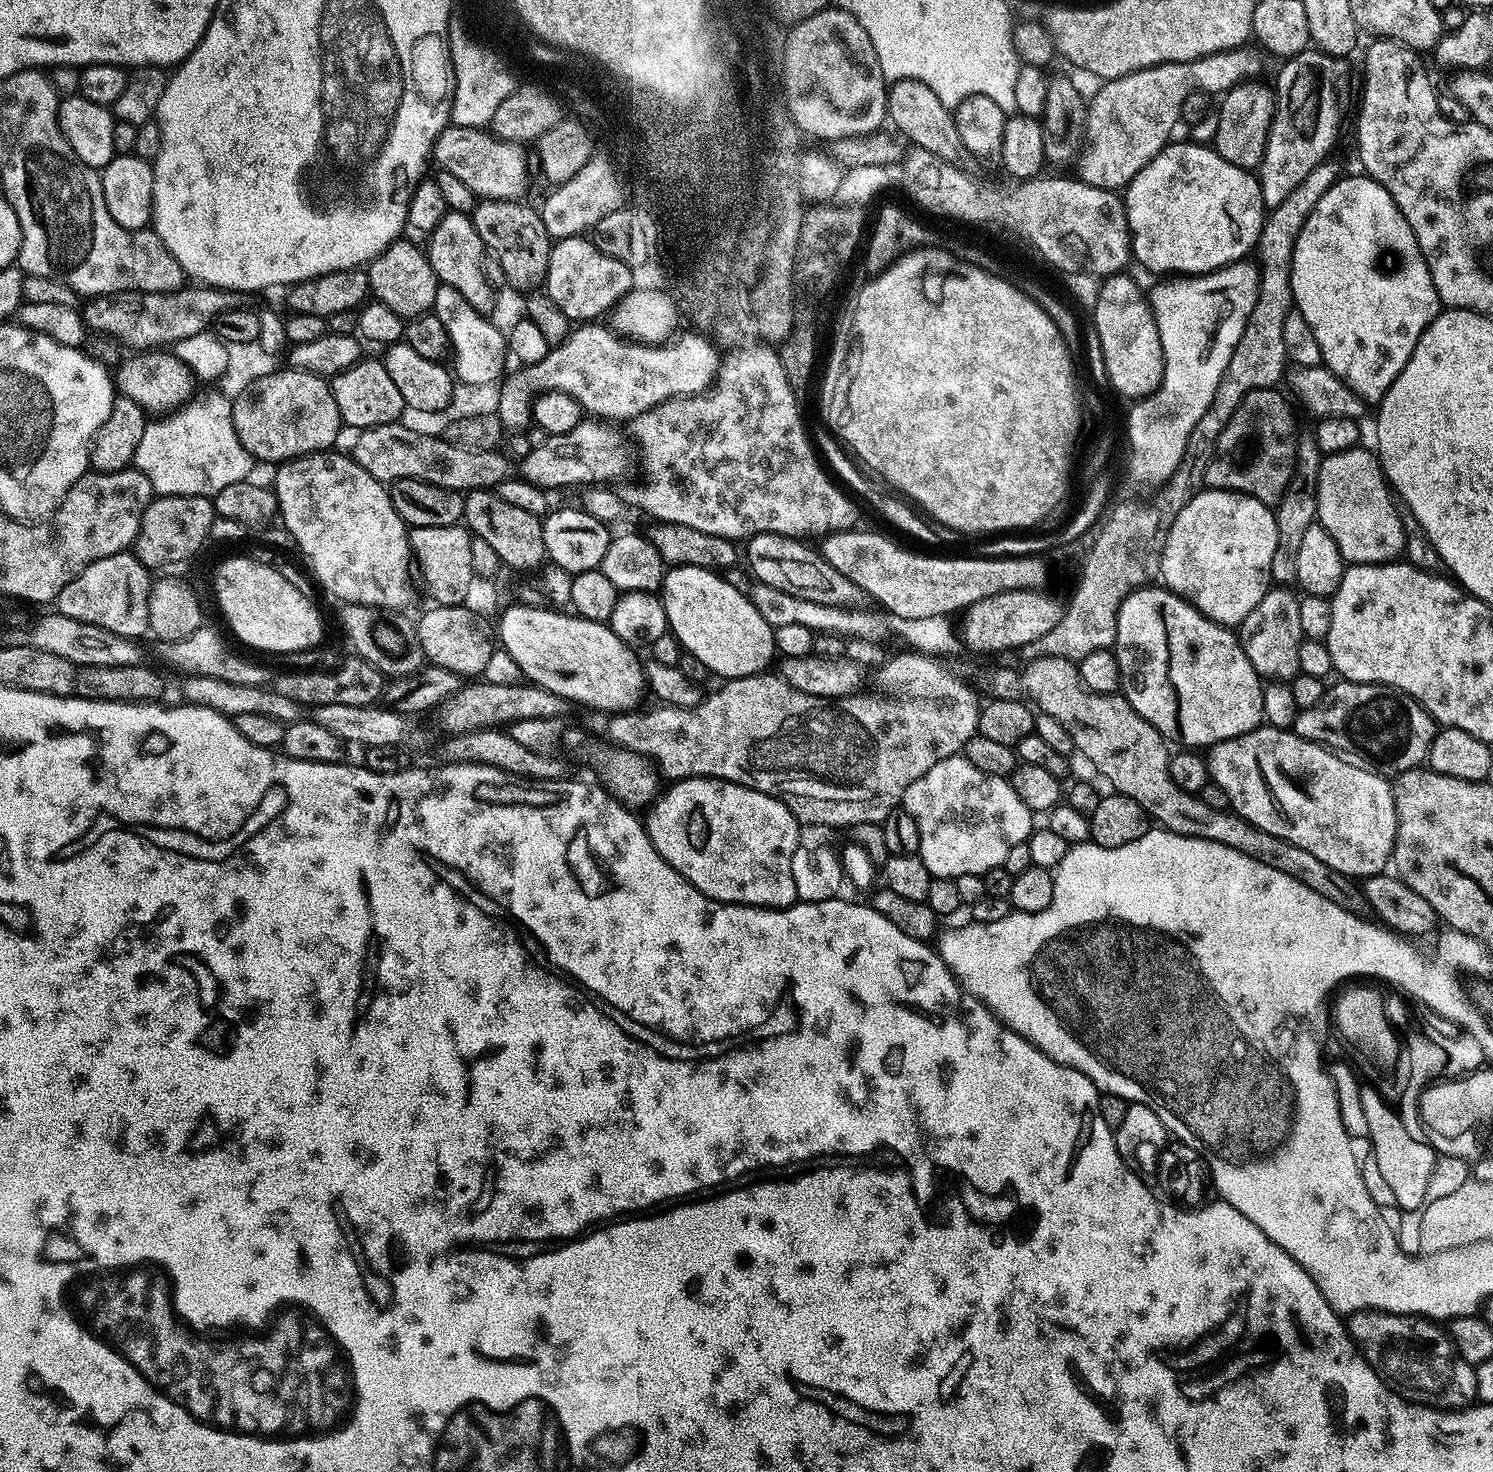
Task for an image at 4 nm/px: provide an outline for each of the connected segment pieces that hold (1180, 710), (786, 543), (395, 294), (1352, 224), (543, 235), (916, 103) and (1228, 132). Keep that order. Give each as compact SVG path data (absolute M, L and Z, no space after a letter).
M1163 586L1138 588L1122 602L1122 606L1118 610L1118 630L1116 631L1114 651L1118 658L1120 686L1124 699L1128 701L1130 706L1134 706L1134 710L1138 710L1138 714L1142 714L1142 718L1146 718L1146 722L1150 722L1150 726L1159 730L1165 741L1171 742L1173 745L1176 743L1176 746L1183 746L1188 750L1204 750L1223 740L1238 738L1264 724L1264 711L1262 710L1264 684L1262 678L1254 670L1254 666L1250 666L1250 658L1246 658L1244 645L1240 643L1237 633L1229 630L1225 625L1215 624L1213 620L1207 620L1195 606L1187 604L1182 597L1168 591Z
M763 532L750 536L746 541L748 562L746 568L759 583L774 586L778 590L786 590L786 594L794 594L794 598L806 598L810 602L818 602L822 606L835 608L859 609L865 603L864 591L846 574L834 570L830 562L826 562L823 551L807 548L807 543L791 536L779 536L776 532Z
M407 238L393 240L386 251L367 265L368 287L371 295L390 306L394 314L405 318L423 316L432 312L432 303L438 294L441 283L436 279L428 261L427 251Z
M1359 174L1360 176L1348 176L1345 178L1337 179L1334 186L1330 186L1330 190L1326 190L1326 194L1322 194L1322 198L1318 198L1318 202L1314 206L1314 210L1310 210L1310 218L1306 218L1306 222L1300 227L1300 233L1296 235L1294 242L1294 254L1292 255L1292 302L1295 311L1302 314L1302 318L1306 318L1306 322L1310 326L1310 330L1314 330L1314 338L1318 341L1318 350L1320 351L1320 358L1323 367L1329 368L1331 372L1337 376L1340 381L1349 388L1351 392L1356 392L1361 400L1367 402L1369 405L1379 405L1380 399L1386 394L1386 390L1390 390L1390 386L1394 382L1394 378L1406 366L1406 362L1410 358L1410 354L1414 354L1414 346L1418 346L1418 338L1426 330L1426 326L1430 326L1430 322L1434 322L1434 318L1442 311L1442 305L1438 294L1434 290L1434 282L1430 278L1430 270L1426 266L1426 262L1420 253L1418 242L1414 238L1414 230L1410 230L1410 222L1406 222L1406 218L1402 218L1402 214L1398 210L1398 206L1394 206L1394 198L1390 198L1388 191L1381 186L1376 180L1372 180L1367 174Z
M481 199L470 215L485 249L500 256L504 284L523 294L532 294L544 283L554 240L549 236L539 211L524 203L520 200Z
M917 80L891 81L888 88L887 119L890 124L892 120L893 126L891 125L891 127L901 137L904 135L909 140L907 142L909 145L922 150L930 150L930 154L955 165L964 162L960 160L967 161L969 159L966 146L962 146L962 138L958 138L958 126L953 109L942 106L942 102L938 102L938 94L934 94L934 90L930 90L930 86L926 86L926 82L918 82Z
M1241 82L1234 85L1230 91L1223 93L1221 102L1218 104L1218 111L1215 113L1218 118L1218 130L1214 147L1226 162L1234 162L1234 166L1249 170L1259 169L1266 142L1272 125L1272 115L1276 109L1276 97L1273 89L1264 84L1252 84L1256 82Z

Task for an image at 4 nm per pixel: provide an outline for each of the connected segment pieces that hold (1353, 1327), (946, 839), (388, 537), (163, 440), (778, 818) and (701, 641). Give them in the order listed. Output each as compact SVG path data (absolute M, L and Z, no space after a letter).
M1365 1310L1351 1313L1346 1327L1352 1343L1368 1359L1370 1367L1405 1400L1445 1410L1459 1410L1477 1403L1475 1367L1458 1354L1451 1336L1439 1323L1423 1316Z
M962 754L934 762L934 766L930 766L930 770L918 778L918 782L910 782L910 786L906 786L902 807L918 826L918 855L922 862L926 862L926 870L930 870L933 877L942 879L955 880L962 874L983 876L985 872L1003 868L1006 854L1010 854L1011 848L1025 843L1034 831L1034 814L1026 802L1018 798L1011 779L982 774L982 770L978 770L978 766L970 766Z
M336 451L312 452L308 456L298 456L295 460L285 460L277 467L280 469L276 472L274 491L279 519L281 521L284 519L284 524L288 527L289 534L296 539L296 544L300 547L301 554L308 559L308 564L312 567L312 572L316 575L317 582L330 595L344 600L343 603L345 605L364 605L366 607L387 608L389 610L407 609L407 604L412 600L412 576L414 580L414 557L412 555L412 547L408 544L409 527L398 514L398 510L394 510L391 491L370 474L366 474L366 470L362 470L362 466L358 466L358 462L352 459L351 455L344 453L343 456L342 453Z
M212 390L208 396L193 399L158 422L147 423L142 439L135 450L133 467L139 469L150 480L155 495L198 496L214 498L223 487L247 479L252 473L254 457L242 446L237 431L234 430L232 400L219 391Z
M691 776L685 780L675 781L671 787L672 789L668 793L665 791L651 805L650 811L647 813L647 815L649 814L648 820L646 816L646 827L648 836L652 839L652 845L656 847L658 854L662 854L662 858L671 868L678 870L678 874L682 874L682 878L689 880L699 892L723 904L746 904L750 908L790 908L797 903L794 877L791 873L794 852L802 844L800 824L796 821L799 820L797 813L785 806L778 796L767 796L764 792L747 788L741 784L735 784L729 780L719 780L713 776Z
M698 566L669 567L664 574L662 599L668 627L672 635L680 641L681 649L698 658L712 676L730 680L753 676L765 671L772 656L777 655L774 629L768 625L766 618L762 618L762 614L758 614L758 610L754 610L747 595L730 586L719 571Z

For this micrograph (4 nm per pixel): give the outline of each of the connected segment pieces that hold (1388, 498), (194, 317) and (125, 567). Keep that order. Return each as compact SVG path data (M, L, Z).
M1364 446L1323 457L1318 470L1316 519L1328 531L1330 538L1334 538L1342 558L1348 564L1390 564L1404 551L1406 537L1398 516L1397 501L1384 478L1379 456L1375 451L1368 449L1367 452Z
M192 284L170 292L115 292L93 297L85 303L87 305L82 308L81 317L89 331L112 336L127 349L130 347L130 350L145 352L174 346L183 339L207 331L222 313L228 310L253 309L256 299L257 295L253 292Z
M125 550L110 558L102 558L78 578L74 578L56 595L55 611L66 614L66 618L74 618L78 622L90 622L90 626L102 626L102 630L110 630L119 636L141 638L148 636L148 603L154 583L149 569L131 551Z

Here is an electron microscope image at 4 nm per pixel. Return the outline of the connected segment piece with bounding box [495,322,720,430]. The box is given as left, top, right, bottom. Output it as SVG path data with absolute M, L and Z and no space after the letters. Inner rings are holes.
M584 322L573 327L561 344L549 347L546 358L542 358L542 362L517 367L515 369L517 372L509 371L503 377L499 385L501 398L495 415L499 416L505 429L527 429L532 418L532 404L536 397L544 392L570 394L570 398L577 400L585 413L603 418L608 422L613 422L612 420L626 422L660 404L661 401L668 400L671 396L695 395L707 389L716 377L720 360L718 352L716 356L715 350L712 349L713 341L707 335L684 336L681 340L673 339L671 342L661 342L657 345L642 344L621 338L611 327L603 328L602 325L603 323L600 322Z

